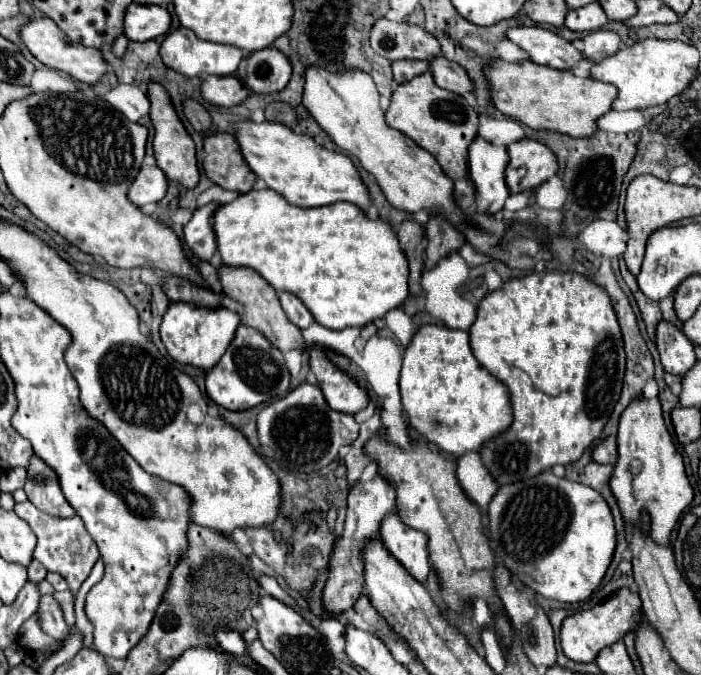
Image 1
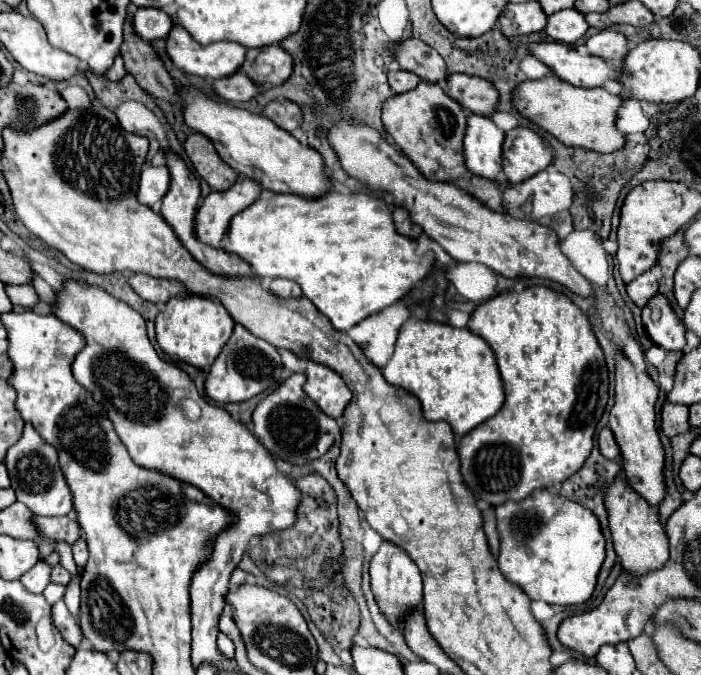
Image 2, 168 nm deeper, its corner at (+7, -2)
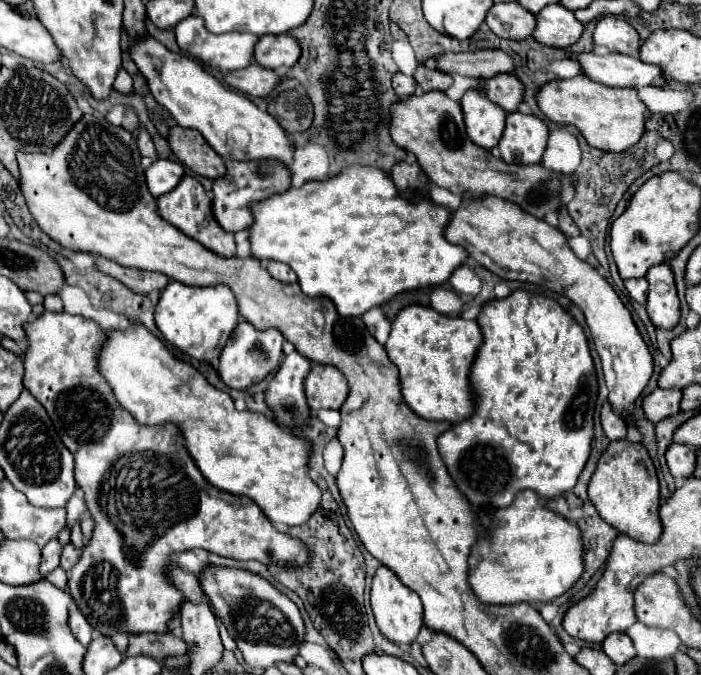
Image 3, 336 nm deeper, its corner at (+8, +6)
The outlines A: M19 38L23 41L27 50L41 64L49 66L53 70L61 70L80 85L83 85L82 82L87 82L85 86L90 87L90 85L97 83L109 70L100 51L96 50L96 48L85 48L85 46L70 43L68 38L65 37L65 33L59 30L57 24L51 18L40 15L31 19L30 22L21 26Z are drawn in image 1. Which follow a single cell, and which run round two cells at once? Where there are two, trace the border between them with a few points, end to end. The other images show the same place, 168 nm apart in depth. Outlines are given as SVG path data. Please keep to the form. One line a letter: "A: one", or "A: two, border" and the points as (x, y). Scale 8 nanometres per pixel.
A: one

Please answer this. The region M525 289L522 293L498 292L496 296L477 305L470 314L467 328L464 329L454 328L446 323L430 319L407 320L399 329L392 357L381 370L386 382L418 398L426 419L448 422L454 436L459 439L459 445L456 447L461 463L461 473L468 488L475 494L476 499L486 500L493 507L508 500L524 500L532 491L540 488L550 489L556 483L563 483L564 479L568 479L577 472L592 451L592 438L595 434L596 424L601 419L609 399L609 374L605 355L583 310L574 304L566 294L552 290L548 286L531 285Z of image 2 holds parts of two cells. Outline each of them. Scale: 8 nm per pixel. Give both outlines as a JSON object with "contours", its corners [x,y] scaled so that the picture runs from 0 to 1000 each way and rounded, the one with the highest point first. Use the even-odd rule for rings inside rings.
{"contours":[[[[757,422],[749,428],[745,434],[735,434],[733,431],[710,433],[708,439],[680,452],[673,465],[670,465],[670,473],[666,477],[668,489],[690,502],[702,517],[722,587],[719,600],[710,609],[710,613],[702,615],[702,619],[692,622],[678,637],[668,640],[665,646],[655,650],[655,659],[650,661],[658,686],[658,701],[665,717],[668,717],[668,723],[678,732],[679,739],[693,741],[703,751],[725,741],[748,741],[759,727],[770,723],[785,724],[793,716],[803,716],[805,710],[810,710],[816,702],[823,699],[833,689],[833,684],[839,680],[839,674],[845,668],[845,649],[849,643],[850,628],[857,621],[856,618],[860,615],[864,596],[869,591],[869,554],[867,545],[864,545],[863,526],[846,492],[845,481],[832,459],[819,450],[807,436],[787,430],[782,424]]],[[[585,473],[571,484],[559,529],[544,553],[556,570],[596,590],[608,621],[639,625],[652,650],[710,613],[722,591],[696,508],[668,486],[648,486],[613,473]]]]}

